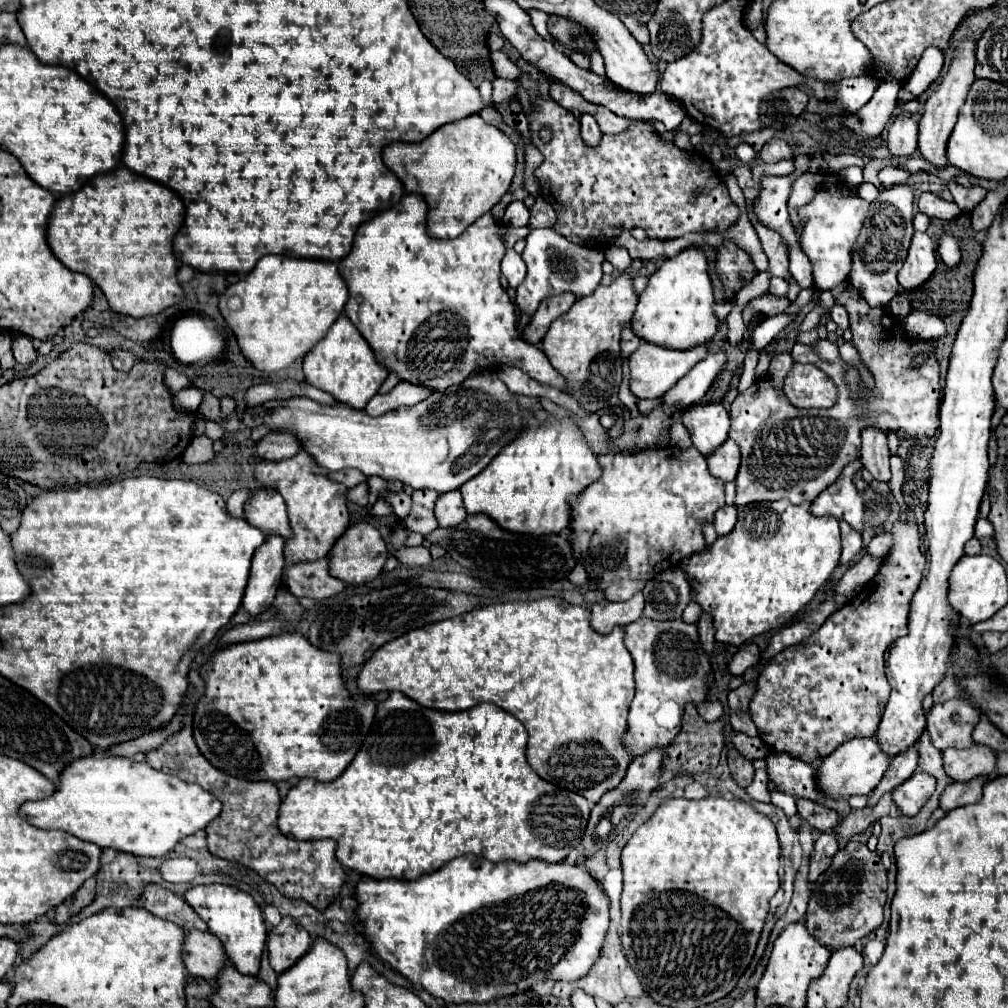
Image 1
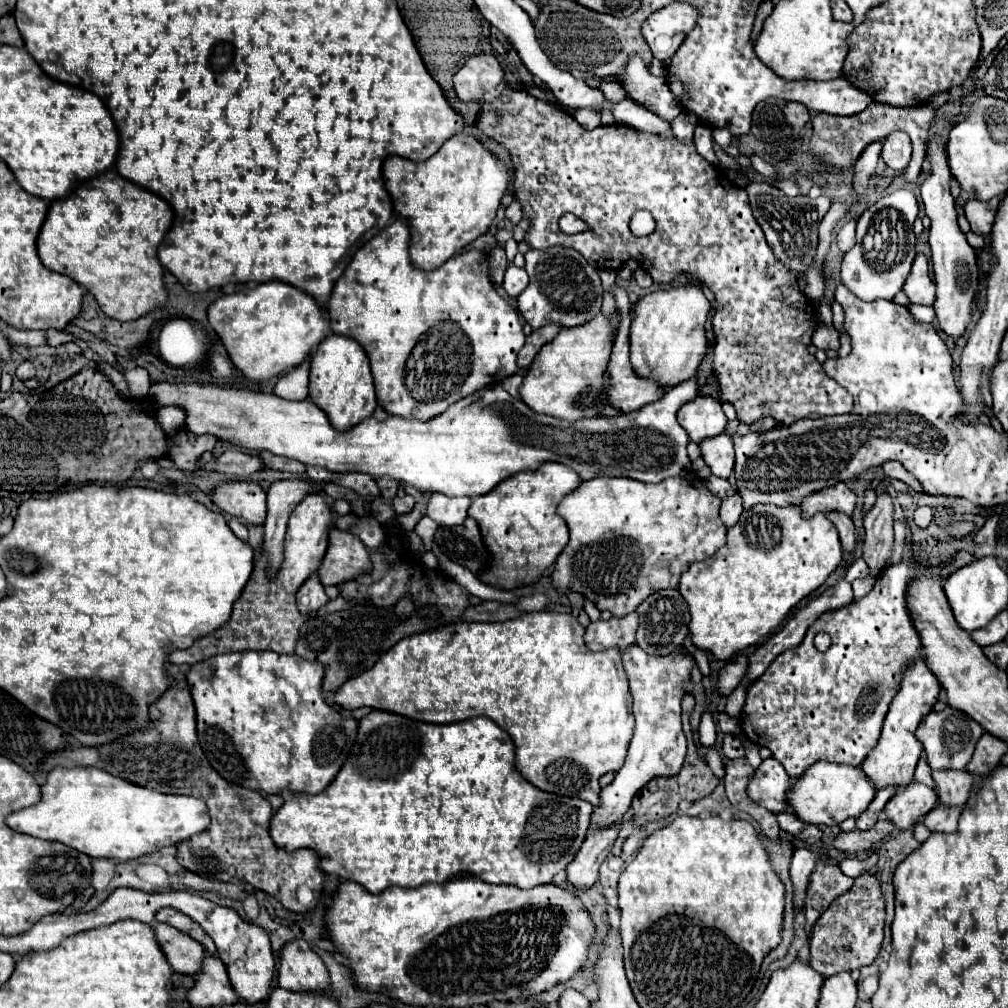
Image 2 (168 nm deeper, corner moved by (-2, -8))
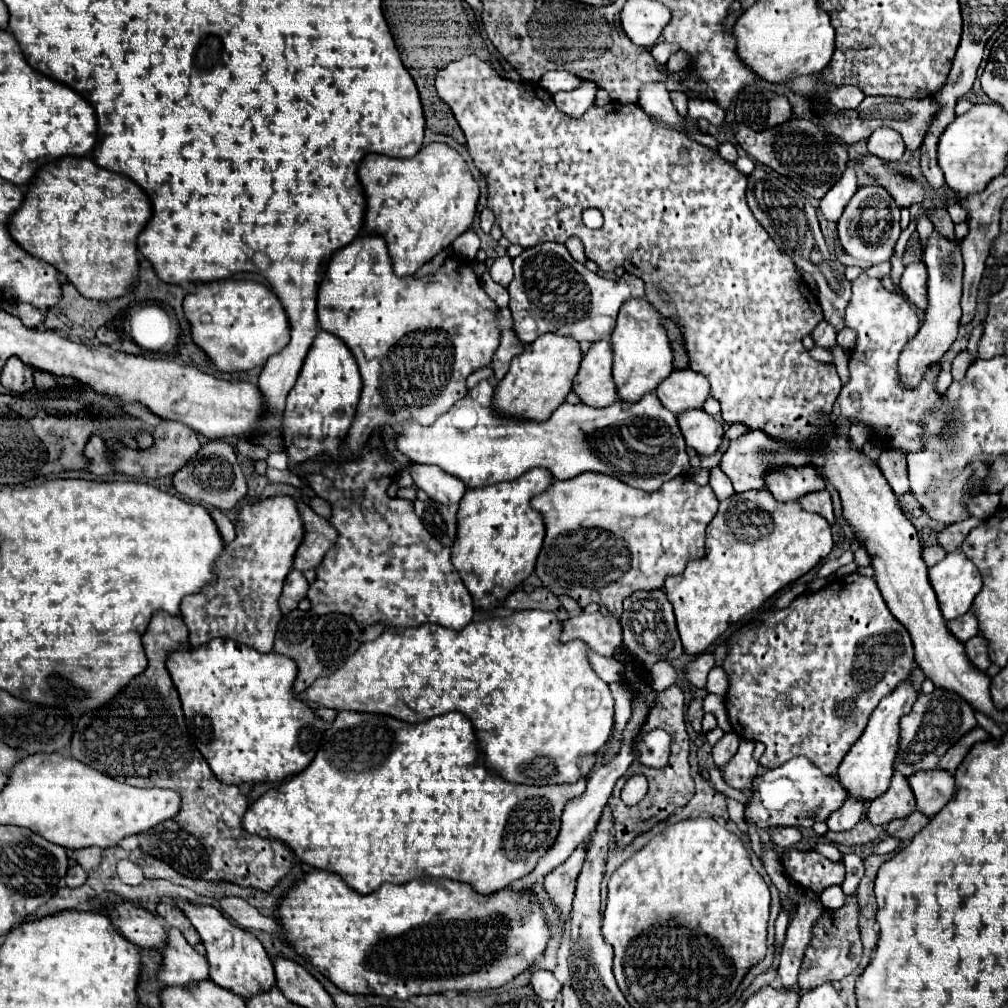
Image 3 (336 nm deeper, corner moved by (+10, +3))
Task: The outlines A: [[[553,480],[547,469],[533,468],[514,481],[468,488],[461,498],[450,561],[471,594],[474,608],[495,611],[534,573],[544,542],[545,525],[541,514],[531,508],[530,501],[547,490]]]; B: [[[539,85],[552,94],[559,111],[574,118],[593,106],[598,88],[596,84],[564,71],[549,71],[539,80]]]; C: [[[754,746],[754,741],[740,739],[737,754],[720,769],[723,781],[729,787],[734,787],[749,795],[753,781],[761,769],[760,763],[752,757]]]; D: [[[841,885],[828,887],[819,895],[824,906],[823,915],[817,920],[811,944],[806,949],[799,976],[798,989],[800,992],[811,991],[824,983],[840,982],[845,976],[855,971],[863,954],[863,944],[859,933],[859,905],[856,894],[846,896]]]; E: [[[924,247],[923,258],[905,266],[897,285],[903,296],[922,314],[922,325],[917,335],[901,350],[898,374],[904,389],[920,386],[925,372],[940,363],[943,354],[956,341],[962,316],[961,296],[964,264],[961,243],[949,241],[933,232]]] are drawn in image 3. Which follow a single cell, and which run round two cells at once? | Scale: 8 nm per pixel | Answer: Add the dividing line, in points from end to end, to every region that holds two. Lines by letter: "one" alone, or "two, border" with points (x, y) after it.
A: one
B: two, border (582, 80), (572, 90), (559, 90), (552, 94)
C: one
D: two, border (846, 896), (842, 906), (834, 910), (825, 910)
E: two, border (923, 260), (927, 272), (927, 306), (922, 314)

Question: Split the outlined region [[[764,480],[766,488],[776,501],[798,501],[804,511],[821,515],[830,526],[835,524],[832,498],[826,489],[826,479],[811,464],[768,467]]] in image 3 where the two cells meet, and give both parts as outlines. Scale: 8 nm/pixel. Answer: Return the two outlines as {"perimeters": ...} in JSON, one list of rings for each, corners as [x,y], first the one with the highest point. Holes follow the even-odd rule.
{"perimeters":[[[[812,465],[768,467],[766,488],[779,502],[798,501],[803,495],[826,489],[826,479]]],[[[827,489],[812,491],[812,493],[803,495],[803,498],[798,499],[799,506],[803,508],[804,511],[821,515],[821,517],[830,523],[830,526],[835,524],[836,521],[831,501],[832,498]]]]}

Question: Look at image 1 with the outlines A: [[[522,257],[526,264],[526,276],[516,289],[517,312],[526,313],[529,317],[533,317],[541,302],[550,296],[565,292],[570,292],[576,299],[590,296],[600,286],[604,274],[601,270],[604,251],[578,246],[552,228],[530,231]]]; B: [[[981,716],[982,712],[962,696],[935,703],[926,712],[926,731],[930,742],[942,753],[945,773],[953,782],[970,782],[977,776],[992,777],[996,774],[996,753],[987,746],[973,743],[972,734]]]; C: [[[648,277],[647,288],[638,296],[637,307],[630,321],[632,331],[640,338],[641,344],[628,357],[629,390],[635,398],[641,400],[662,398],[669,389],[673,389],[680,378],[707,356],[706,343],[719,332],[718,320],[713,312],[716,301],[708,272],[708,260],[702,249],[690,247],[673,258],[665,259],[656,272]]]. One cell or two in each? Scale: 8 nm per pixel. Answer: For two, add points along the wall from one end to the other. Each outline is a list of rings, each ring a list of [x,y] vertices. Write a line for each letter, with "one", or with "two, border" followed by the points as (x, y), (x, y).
A: one
B: two, border (973, 745), (961, 749), (947, 747), (942, 753)
C: two, border (641, 341), (649, 341), (670, 349), (683, 349), (705, 344)

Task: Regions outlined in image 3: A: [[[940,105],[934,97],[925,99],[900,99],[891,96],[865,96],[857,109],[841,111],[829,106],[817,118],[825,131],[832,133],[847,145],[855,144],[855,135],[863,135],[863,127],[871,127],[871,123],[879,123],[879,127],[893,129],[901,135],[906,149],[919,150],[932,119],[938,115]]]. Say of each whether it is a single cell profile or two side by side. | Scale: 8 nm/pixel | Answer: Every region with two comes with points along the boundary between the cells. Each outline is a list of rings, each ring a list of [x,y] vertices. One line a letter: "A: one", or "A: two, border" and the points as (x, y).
A: one

